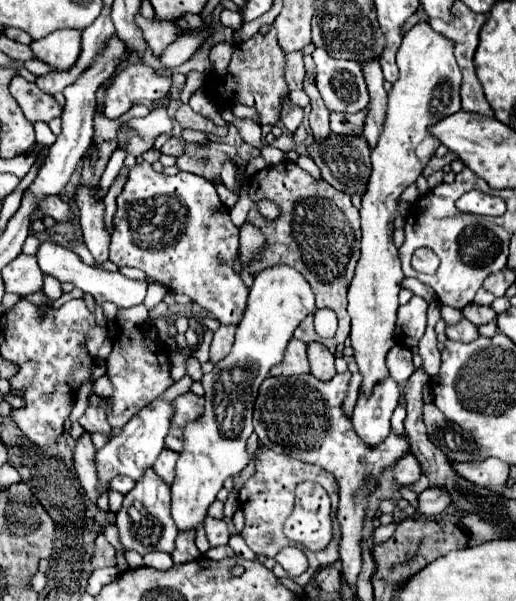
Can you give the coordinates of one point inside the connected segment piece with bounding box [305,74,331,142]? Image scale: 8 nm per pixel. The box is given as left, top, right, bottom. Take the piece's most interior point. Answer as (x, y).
(319, 116)

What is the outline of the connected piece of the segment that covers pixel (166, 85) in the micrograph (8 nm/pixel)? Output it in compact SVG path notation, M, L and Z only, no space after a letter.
M135 64L119 72L113 86L107 90L105 116L111 120L125 114L135 100L141 98L164 98L171 88L171 78L155 76L155 70L147 64Z

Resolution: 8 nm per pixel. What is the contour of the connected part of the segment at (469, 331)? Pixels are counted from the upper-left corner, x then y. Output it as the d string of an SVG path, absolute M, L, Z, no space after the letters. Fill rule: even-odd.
M461 320L457 326L447 326L447 338L455 342L473 342L477 340L477 328L469 320Z

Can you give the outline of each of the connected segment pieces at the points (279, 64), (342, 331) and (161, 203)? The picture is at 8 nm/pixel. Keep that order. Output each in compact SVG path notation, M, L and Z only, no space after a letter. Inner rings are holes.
M269 26L267 34L253 34L245 42L233 44L233 56L229 62L229 68L225 74L209 74L207 76L207 94L213 98L217 108L229 108L233 104L251 106L259 112L261 124L279 124L279 112L281 112L281 98L289 94L289 88L285 84L285 52L277 44L275 28Z
M283 160L253 174L249 180L249 198L253 202L269 198L275 200L281 208L281 216L277 220L265 220L257 212L257 208L251 208L247 214L247 222L261 228L269 242L269 248L265 250L261 260L251 264L251 272L257 274L273 264L289 264L291 268L301 272L315 292L317 308L335 310L339 318L339 328L331 348L341 344L349 336L349 314L345 308L349 280L353 280L353 268L359 260L359 210L351 204L351 198L345 192L333 188L323 178L315 180L291 160Z
M133 166L129 170L127 184L123 186L123 192L117 196L117 212L113 218L111 260L119 268L139 268L151 280L161 282L169 292L187 294L193 302L211 312L221 324L239 324L241 316L245 314L249 288L233 270L237 248L239 228L233 224L229 212L225 210L209 180L191 172L165 176L155 172L153 166Z

